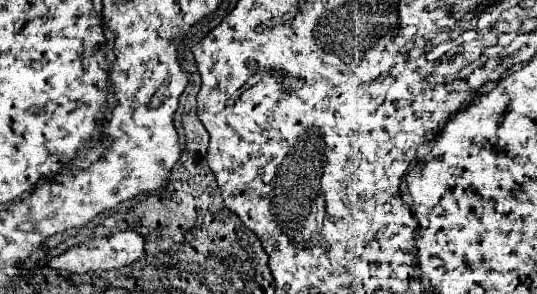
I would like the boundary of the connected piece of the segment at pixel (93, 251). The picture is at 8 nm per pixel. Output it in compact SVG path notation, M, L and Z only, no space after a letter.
M121 231L111 237L95 237L87 243L79 243L55 257L49 265L53 269L65 269L73 273L121 269L137 261L145 251L145 239L135 231Z

